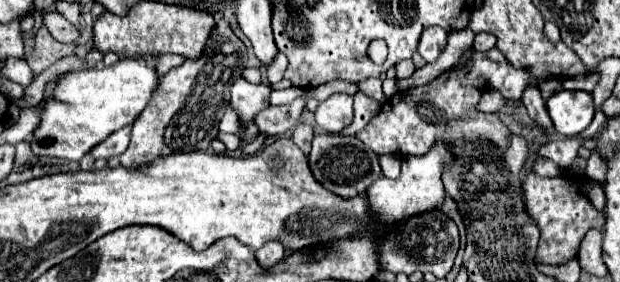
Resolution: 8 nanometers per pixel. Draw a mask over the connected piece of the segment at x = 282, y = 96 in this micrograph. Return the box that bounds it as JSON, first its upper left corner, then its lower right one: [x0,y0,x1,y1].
[269,86,305,106]

